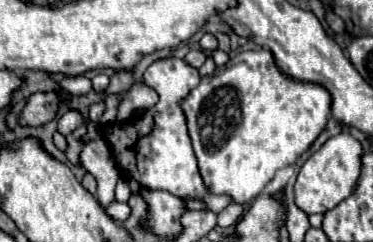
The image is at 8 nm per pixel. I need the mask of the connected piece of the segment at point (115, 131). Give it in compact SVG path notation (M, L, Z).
M159 58L155 60L143 74L147 86L157 90L159 102L141 114L135 114L129 122L111 124L103 128L103 134L109 142L111 154L115 158L117 170L125 180L135 180L143 188L149 190L167 190L179 198L201 198L211 212L221 212L231 198L229 196L213 196L207 192L201 174L197 170L197 160L191 148L187 118L183 114L181 102L187 94L199 84L201 76L197 68L187 66L181 58Z

